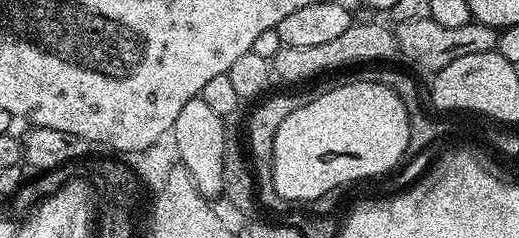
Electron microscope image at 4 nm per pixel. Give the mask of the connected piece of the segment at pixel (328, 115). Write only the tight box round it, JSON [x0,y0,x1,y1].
[270,79,411,203]

